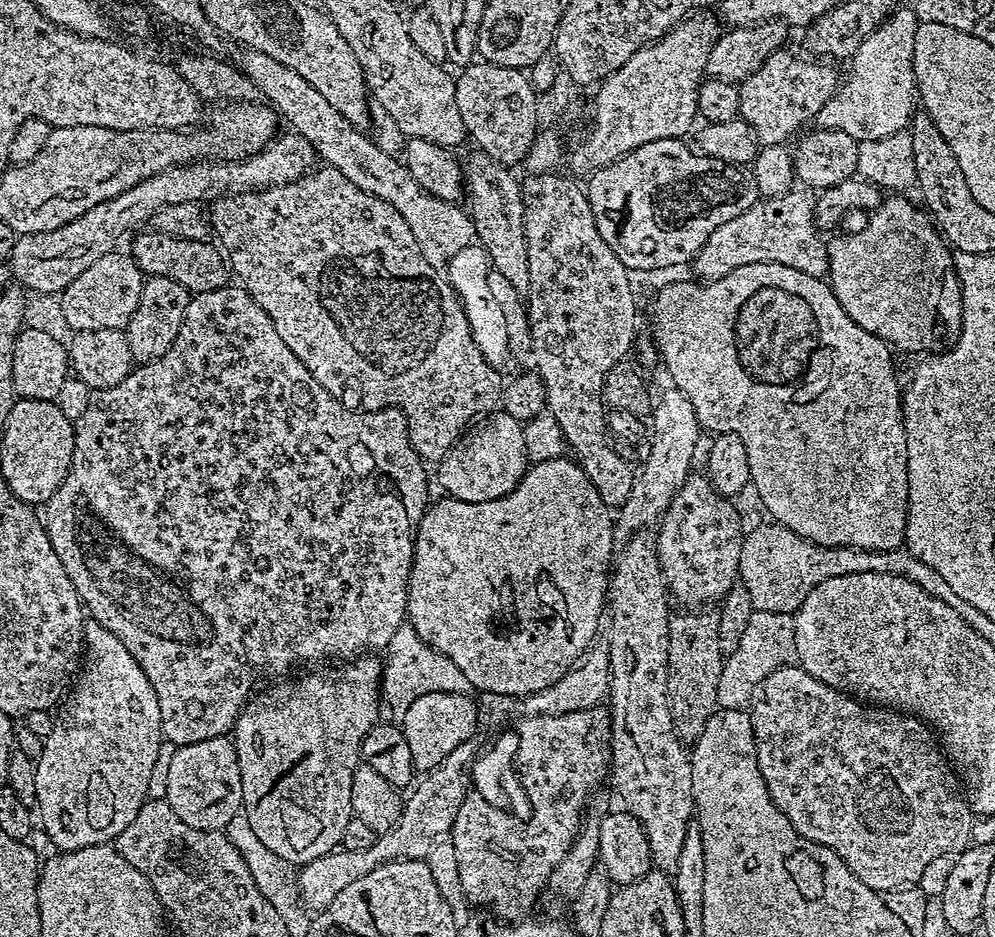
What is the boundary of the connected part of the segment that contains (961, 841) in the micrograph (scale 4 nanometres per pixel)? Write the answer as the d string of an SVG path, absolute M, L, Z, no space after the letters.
M783 666L774 669L759 687L755 700L751 705L750 715L756 738L758 764L762 770L762 778L770 790L770 796L774 798L774 802L782 812L790 818L794 830L798 830L800 836L837 852L842 862L846 862L846 866L850 866L850 870L854 870L854 874L858 874L858 878L862 878L866 886L870 886L881 894L887 894L905 885L919 885L924 871L939 856L944 856L947 852L955 854L968 847L973 839L972 807L968 804L968 797L964 794L956 769L952 767L939 739L924 721L899 710L877 706L871 702L858 700L846 692L839 692L837 688L826 686L826 682L814 678L805 668L799 666Z

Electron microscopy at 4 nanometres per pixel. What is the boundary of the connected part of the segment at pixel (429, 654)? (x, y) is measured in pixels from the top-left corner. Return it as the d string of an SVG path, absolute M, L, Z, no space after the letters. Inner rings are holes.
M404 623L390 638L388 647L382 656L382 696L386 708L393 712L393 717L403 718L414 700L424 694L434 694L436 691L467 693L470 685L466 674L454 666L454 662L445 652L432 648L412 628ZM385 655L385 656L384 656Z

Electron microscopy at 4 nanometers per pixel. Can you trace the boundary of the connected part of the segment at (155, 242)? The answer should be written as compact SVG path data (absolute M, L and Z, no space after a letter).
M144 230L132 241L130 255L136 264L144 271L145 277L161 276L170 278L182 286L186 286L189 293L203 294L206 292L219 292L229 287L230 264L225 253L212 242L190 242L179 240L167 233Z

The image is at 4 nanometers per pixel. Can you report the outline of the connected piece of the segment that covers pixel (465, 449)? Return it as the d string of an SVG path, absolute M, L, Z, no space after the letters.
M500 410L477 423L463 442L448 451L443 460L439 461L437 468L440 469L434 472L434 480L448 491L445 493L453 500L467 504L490 502L513 492L529 467L525 425L508 412Z

